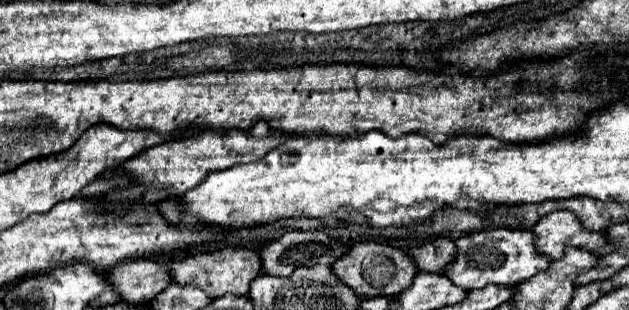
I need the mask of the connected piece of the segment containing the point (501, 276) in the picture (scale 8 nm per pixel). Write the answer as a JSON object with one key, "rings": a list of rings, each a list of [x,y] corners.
{"rings":[[[491,227],[471,235],[463,235],[455,241],[457,259],[445,269],[445,275],[459,287],[481,289],[489,283],[495,285],[517,285],[525,279],[531,279],[539,271],[549,267],[551,259],[541,255],[535,247],[535,235],[529,229],[509,229],[509,227]]]}

